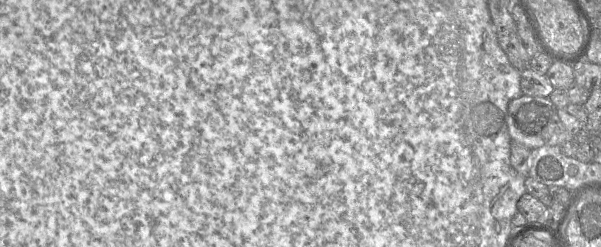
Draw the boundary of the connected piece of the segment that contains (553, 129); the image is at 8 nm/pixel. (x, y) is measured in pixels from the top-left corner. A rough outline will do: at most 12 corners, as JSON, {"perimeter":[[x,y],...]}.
{"perimeter":[[521,95],[507,108],[511,141],[560,146],[567,132],[547,97]]}

